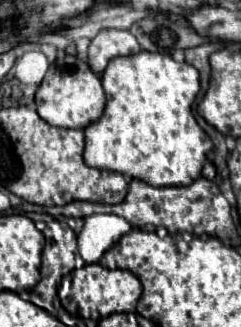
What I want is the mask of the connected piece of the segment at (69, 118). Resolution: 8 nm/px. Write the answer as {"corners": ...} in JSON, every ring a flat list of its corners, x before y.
{"corners":[[72,55,54,61,36,91,36,111,46,123,54,127,84,129,102,115,104,105,106,105,106,95,100,77,94,71,90,71,86,61,80,61,78,57]]}

